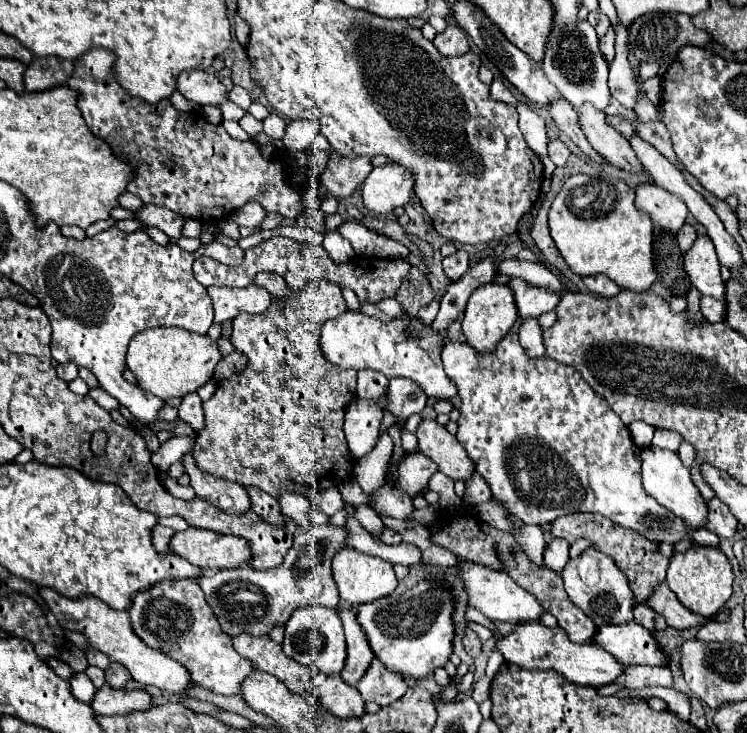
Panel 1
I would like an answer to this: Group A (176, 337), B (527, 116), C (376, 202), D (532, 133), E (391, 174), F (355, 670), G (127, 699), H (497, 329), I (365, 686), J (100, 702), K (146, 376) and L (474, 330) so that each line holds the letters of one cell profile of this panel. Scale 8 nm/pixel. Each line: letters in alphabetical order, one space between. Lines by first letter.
A K
B D
C E
F
G J
H L
I

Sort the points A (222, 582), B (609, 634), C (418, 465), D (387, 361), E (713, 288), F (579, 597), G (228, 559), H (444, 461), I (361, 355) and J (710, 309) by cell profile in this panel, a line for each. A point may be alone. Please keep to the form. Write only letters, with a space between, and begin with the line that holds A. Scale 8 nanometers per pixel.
A
B
C
D I
E
F
G
H
J

